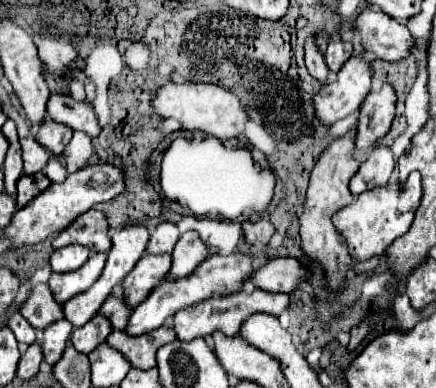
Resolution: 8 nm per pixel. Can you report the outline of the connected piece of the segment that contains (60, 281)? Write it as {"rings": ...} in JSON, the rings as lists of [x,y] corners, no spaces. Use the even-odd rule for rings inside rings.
{"rings":[[[92,253],[90,261],[86,261],[82,269],[76,269],[74,273],[52,273],[52,277],[48,279],[48,287],[54,295],[54,301],[62,305],[74,295],[90,289],[94,281],[100,277],[104,263],[106,263],[106,253]]]}

